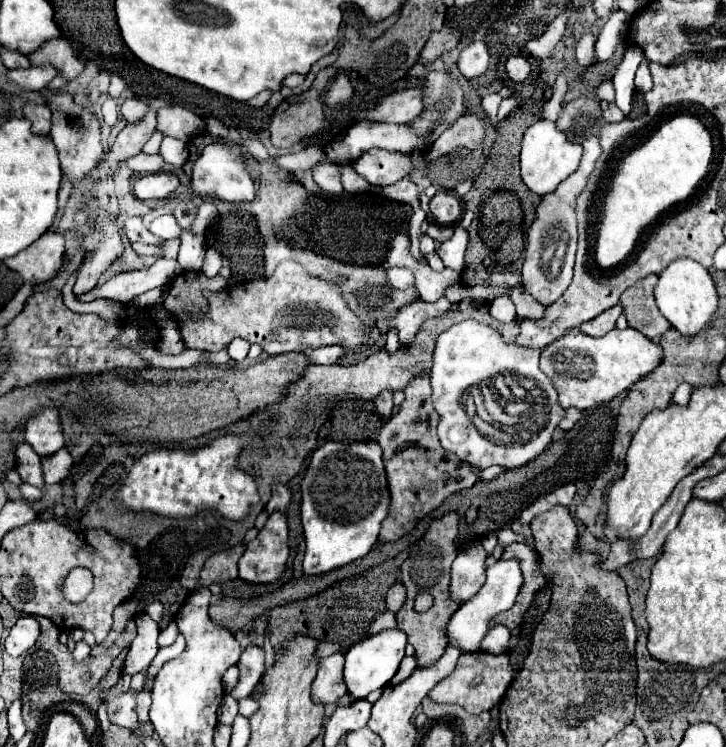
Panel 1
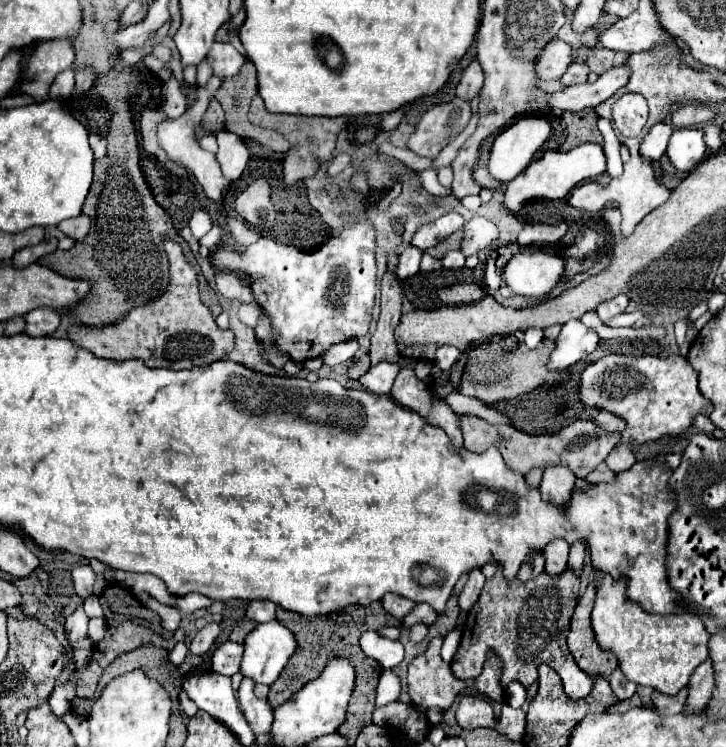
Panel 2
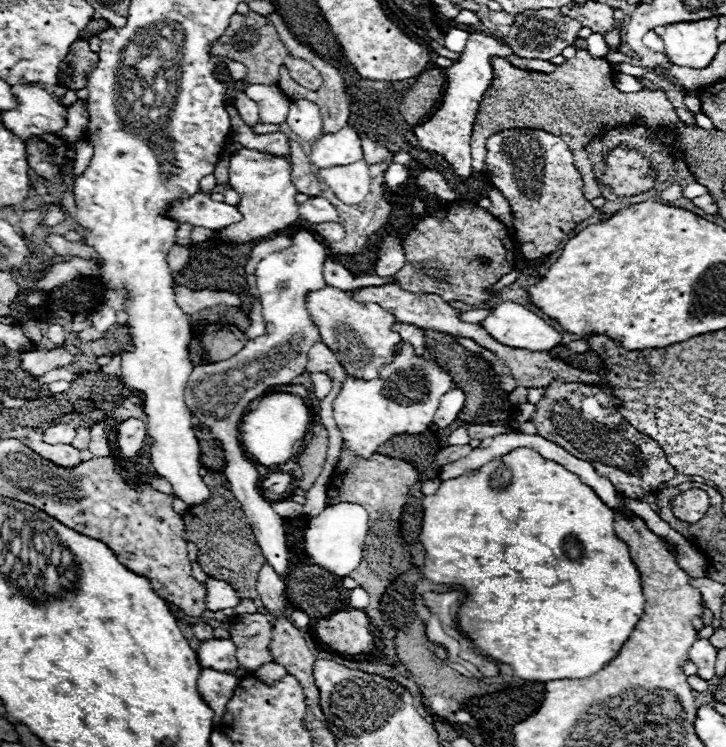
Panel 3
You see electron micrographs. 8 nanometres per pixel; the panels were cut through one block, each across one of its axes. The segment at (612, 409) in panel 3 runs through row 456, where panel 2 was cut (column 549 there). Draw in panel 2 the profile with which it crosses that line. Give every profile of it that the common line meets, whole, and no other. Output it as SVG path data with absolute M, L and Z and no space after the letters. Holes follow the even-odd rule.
M498 568L494 578L486 582L480 600L468 612L460 648L450 664L452 674L460 680L476 678L484 668L486 654L492 650L502 662L502 688L506 688L510 682L520 682L524 688L528 688L538 678L536 666L542 662L560 674L568 698L586 698L592 692L594 680L588 678L588 674L584 674L576 662L572 662L572 654L566 648L566 634L576 608L578 590L580 578L572 570L566 570L560 574L560 578L548 578L548 574L540 574L524 584L520 580L506 584L502 570ZM488 632L514 632L514 638L496 638Z

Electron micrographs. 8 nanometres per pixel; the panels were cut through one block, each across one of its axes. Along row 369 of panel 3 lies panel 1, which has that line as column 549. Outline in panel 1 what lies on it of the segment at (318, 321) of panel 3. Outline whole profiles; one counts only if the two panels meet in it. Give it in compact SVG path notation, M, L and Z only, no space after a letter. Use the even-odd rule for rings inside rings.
M614 328L600 338L592 338L580 330L568 330L564 338L558 338L552 346L542 350L540 370L552 380L562 408L574 406L578 410L586 410L602 402L610 402L614 396L628 390L640 376L652 372L660 364L662 356L664 352L658 344L632 328Z

